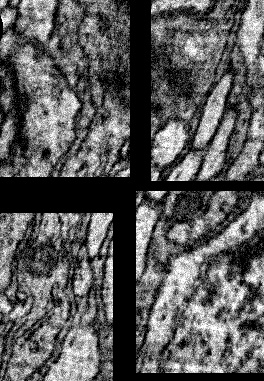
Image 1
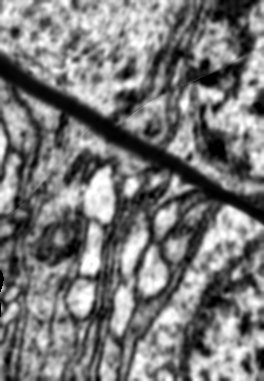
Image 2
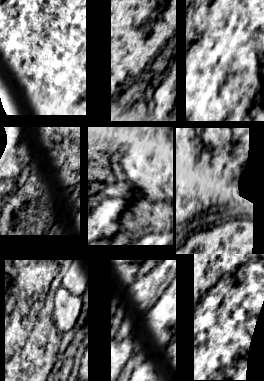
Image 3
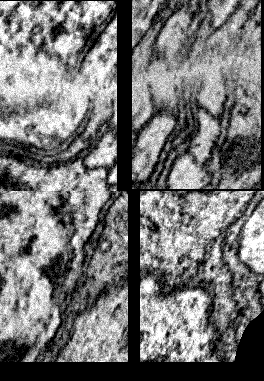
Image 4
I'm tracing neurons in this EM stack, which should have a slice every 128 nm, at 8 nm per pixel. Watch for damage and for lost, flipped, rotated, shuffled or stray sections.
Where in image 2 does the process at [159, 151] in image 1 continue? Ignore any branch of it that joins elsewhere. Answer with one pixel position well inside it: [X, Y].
[98, 200]

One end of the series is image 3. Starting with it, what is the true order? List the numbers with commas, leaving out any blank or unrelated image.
3, 2, 4, 1

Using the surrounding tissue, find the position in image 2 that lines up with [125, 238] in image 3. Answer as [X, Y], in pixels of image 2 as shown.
[171, 216]

